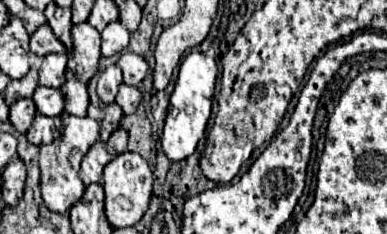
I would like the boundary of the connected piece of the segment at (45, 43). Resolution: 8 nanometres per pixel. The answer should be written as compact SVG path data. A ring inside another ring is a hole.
M42 25L30 37L30 51L38 57L44 57L48 53L66 53L66 47L50 31L50 25Z

